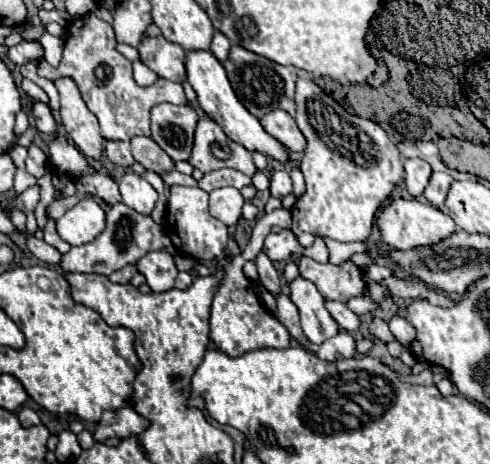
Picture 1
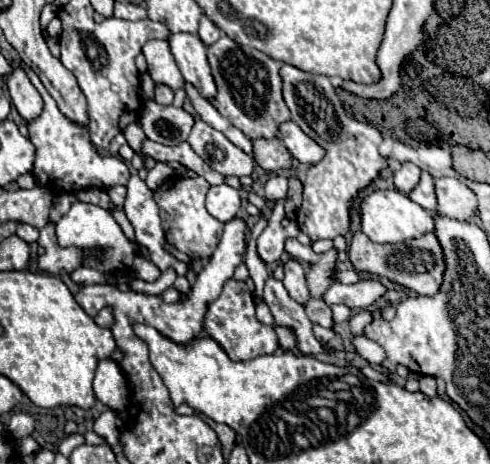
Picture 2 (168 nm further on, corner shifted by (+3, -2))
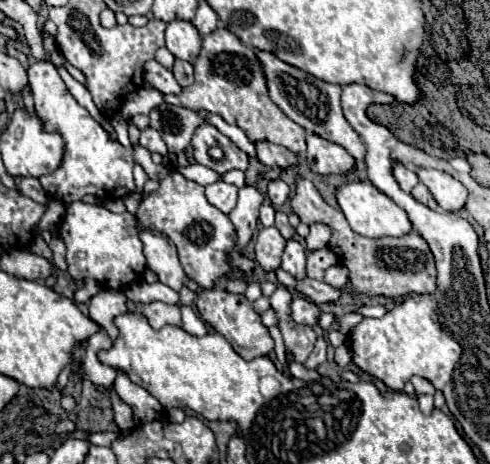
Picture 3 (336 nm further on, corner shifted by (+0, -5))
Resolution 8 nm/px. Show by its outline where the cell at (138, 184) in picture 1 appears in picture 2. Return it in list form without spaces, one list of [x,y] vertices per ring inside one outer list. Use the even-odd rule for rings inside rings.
[[[138,175],[130,177],[126,189],[128,193],[124,201],[124,213],[136,231],[138,243],[148,247],[150,259],[160,271],[174,267],[178,275],[188,275],[190,265],[176,261],[170,253],[164,251],[164,229],[160,223],[160,209],[156,207],[154,193]]]

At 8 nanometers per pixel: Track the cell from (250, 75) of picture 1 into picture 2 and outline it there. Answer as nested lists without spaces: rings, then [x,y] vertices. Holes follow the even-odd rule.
[[[222,35],[214,45],[208,47],[208,61],[218,87],[218,95],[210,103],[226,119],[230,119],[230,123],[238,127],[250,141],[256,141],[260,137],[274,139],[278,125],[290,119],[290,111],[282,99],[282,63],[270,59],[258,49],[242,49],[226,35]]]

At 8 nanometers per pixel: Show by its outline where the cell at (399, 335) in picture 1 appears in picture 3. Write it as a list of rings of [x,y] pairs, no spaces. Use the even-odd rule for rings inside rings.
[[[363,304],[363,306],[359,306],[355,312],[357,312],[357,314],[361,314],[361,316],[381,318],[387,310],[385,310],[385,306],[381,306],[381,304]]]

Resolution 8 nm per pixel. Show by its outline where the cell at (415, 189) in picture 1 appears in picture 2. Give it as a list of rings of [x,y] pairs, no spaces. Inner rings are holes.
[[[402,163],[402,167],[394,173],[396,189],[406,195],[416,187],[418,181],[420,181],[420,167],[416,167],[414,163]]]

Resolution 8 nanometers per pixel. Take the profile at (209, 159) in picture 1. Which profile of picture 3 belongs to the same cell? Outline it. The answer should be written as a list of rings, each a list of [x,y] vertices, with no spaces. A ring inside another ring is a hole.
[[[203,124],[195,130],[191,148],[197,164],[203,164],[219,174],[233,168],[247,170],[249,166],[249,156],[211,124]]]

